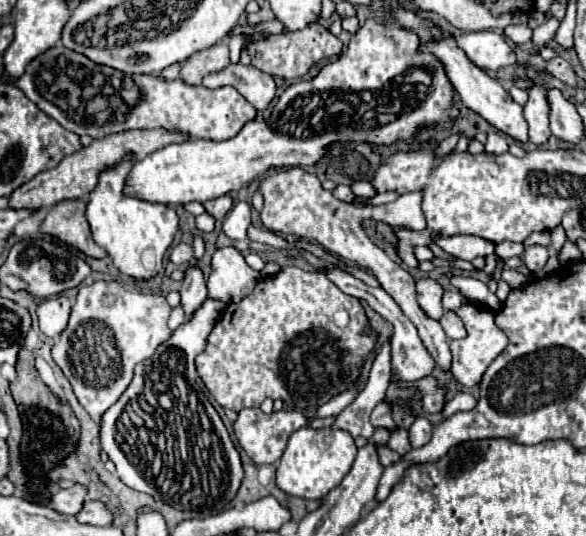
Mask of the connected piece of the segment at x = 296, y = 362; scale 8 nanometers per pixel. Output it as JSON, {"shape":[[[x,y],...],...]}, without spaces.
{"shape":[[[284,266],[276,276],[262,278],[256,284],[256,288],[244,300],[240,300],[240,304],[228,304],[226,306],[224,314],[220,316],[218,324],[214,326],[214,330],[208,336],[206,350],[196,358],[196,370],[198,370],[198,376],[202,378],[204,386],[208,388],[208,392],[216,398],[216,402],[224,408],[234,410],[234,412],[240,412],[242,408],[250,408],[250,406],[260,406],[266,396],[272,398],[272,400],[278,400],[278,398],[284,400],[284,404],[288,408],[308,410],[308,408],[316,408],[316,406],[326,404],[334,394],[344,390],[346,382],[350,382],[358,376],[358,366],[364,364],[370,358],[370,354],[374,350],[374,340],[376,340],[376,336],[366,330],[366,314],[364,314],[364,308],[362,308],[360,300],[340,292],[322,272],[306,272],[306,270],[300,270],[296,266]]]}

